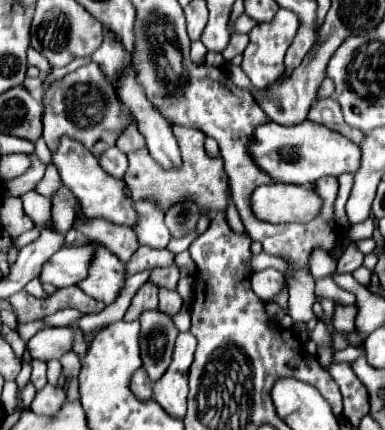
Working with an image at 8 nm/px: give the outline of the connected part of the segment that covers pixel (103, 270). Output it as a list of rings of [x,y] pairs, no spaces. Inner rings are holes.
[[[77,238],[73,244],[63,244],[63,246],[85,246],[85,244],[89,244],[95,250],[95,254],[89,264],[87,278],[79,282],[77,286],[91,298],[111,304],[125,282],[123,264],[103,244],[93,242],[93,240]]]

